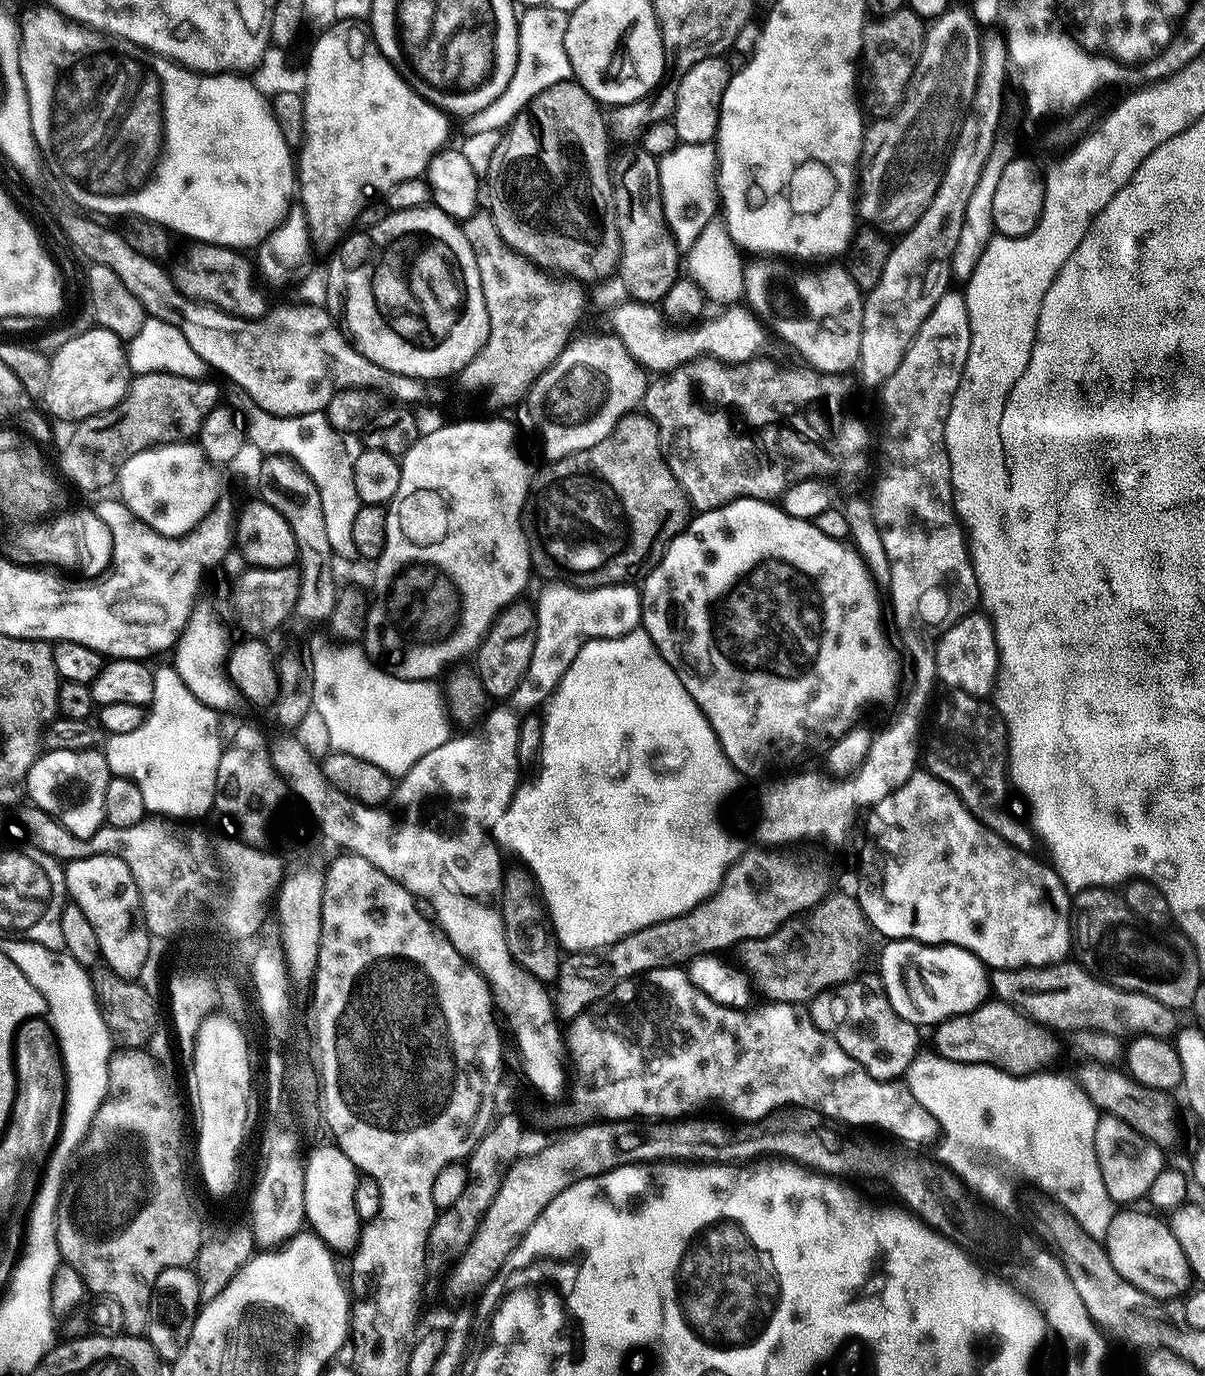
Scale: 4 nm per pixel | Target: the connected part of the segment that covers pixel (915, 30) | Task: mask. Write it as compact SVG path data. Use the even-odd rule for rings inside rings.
M907 7L899 8L897 12L885 12L872 19L865 23L862 38L862 72L868 75L868 85L862 88L862 104L869 117L879 118L892 115L904 100L904 94L915 77L920 55L924 53L926 24Z

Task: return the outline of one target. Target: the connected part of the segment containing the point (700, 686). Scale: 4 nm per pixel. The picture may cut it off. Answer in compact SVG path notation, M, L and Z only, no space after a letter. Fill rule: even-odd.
M743 496L740 500L731 500L720 508L693 515L687 528L668 543L660 561L647 569L643 577L644 584L642 583L640 588L640 619L643 631L650 634L662 658L666 658L666 662L678 674L690 698L694 698L694 702L710 722L726 758L730 758L737 772L745 777L760 776L771 768L788 768L795 760L800 760L811 752L827 753L833 744L852 731L859 721L856 719L871 704L890 703L900 688L900 660L888 641L887 630L884 629L886 608L885 605L884 608L880 605L880 588L863 557L851 543L822 534L822 530L818 530L813 521L794 518L786 514L779 503L774 503L776 502Z

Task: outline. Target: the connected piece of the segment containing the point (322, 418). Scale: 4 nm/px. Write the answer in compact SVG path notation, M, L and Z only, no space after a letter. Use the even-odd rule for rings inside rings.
M247 401L239 408L247 441L254 444L263 455L282 453L290 455L313 480L326 521L328 542L333 555L339 559L357 561L357 546L354 543L355 515L362 506L354 485L353 453L343 440L343 435L330 426L327 413L310 412L304 415L278 416L262 410L256 403Z

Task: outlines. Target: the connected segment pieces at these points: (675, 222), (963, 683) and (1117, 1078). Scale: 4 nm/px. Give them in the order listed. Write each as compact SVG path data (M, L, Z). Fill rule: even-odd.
M679 143L674 150L659 157L659 162L664 217L676 239L676 245L687 250L718 210L718 153L711 143Z
M973 614L964 616L961 620L951 621L943 629L940 641L935 641L934 655L936 658L936 680L944 683L945 689L960 688L972 696L987 697L996 682L996 636L992 633L992 625L986 616Z
M1095 1062L1085 1065L1084 1073L1078 1076L1078 1083L1094 1107L1101 1113L1122 1118L1134 1130L1138 1130L1138 1134L1142 1134L1147 1140L1153 1140L1161 1149L1169 1150L1168 1148L1175 1146L1176 1139L1180 1136L1180 1128L1176 1125L1176 1104L1169 1093L1142 1086L1127 1071L1116 1066Z

